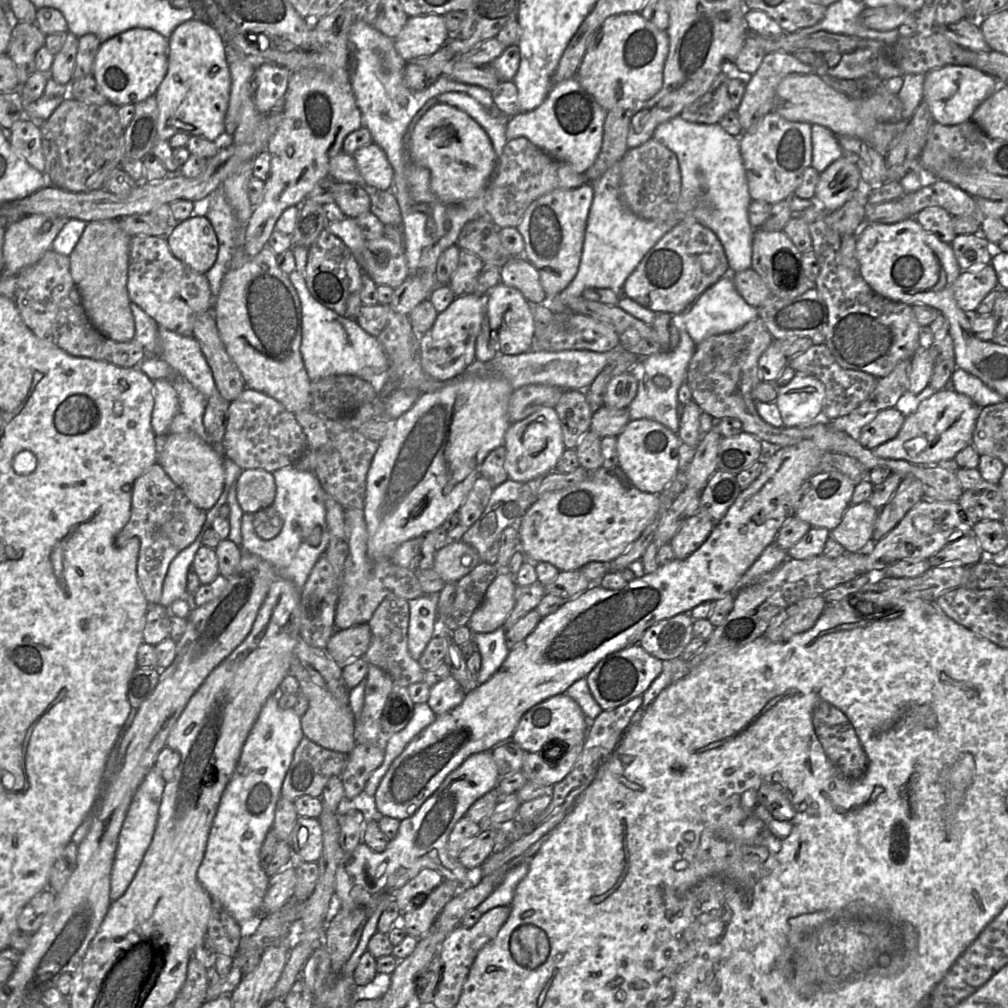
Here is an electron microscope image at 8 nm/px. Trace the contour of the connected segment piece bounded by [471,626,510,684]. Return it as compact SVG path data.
M499 627L491 633L472 632L471 640L477 645L482 662L476 684L487 682L501 667L509 654L505 640L506 630Z

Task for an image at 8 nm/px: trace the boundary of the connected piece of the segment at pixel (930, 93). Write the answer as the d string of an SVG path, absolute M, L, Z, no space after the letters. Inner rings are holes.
M945 65L926 74L923 100L928 104L936 123L957 125L969 121L977 107L999 87L998 80L985 72L966 65Z

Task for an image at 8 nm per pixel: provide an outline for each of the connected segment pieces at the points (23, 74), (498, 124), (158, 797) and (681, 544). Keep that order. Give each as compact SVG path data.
M18 22L11 31L7 55L14 62L20 86L35 71L35 54L45 45L44 34L36 23Z
M446 92L436 97L439 103L454 106L473 118L489 136L496 154L496 163L508 142L506 125L510 117L498 114L493 109L487 109L473 97L463 92Z
M154 765L145 776L132 798L118 838L118 846L111 870L111 902L117 900L125 893L151 844L166 784L167 782L163 779L160 770Z
M699 511L688 518L670 541L674 558L683 560L690 556L705 542L713 527L713 521Z

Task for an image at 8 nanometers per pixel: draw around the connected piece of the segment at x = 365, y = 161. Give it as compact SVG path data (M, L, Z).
M374 142L359 148L353 158L367 186L390 190L394 171L383 150Z

